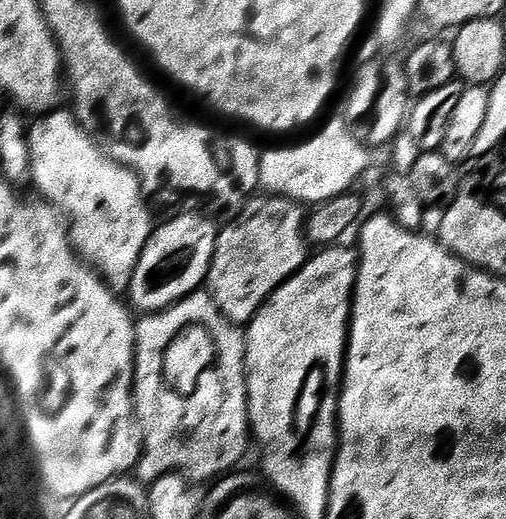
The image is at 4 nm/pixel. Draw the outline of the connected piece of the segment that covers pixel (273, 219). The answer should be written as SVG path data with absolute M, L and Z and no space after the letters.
M261 194L250 199L237 219L230 220L220 229L213 261L206 280L207 291L219 306L221 313L238 326L248 325L258 310L269 300L270 294L283 282L287 282L311 255L305 238L306 213L296 200L284 196Z

